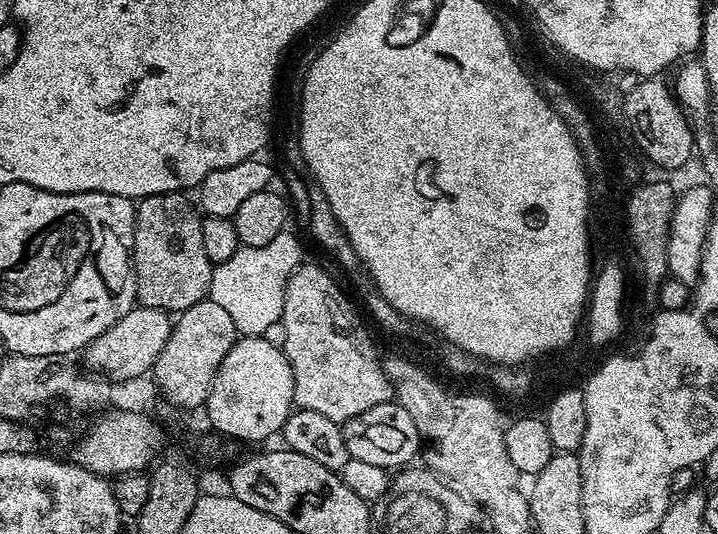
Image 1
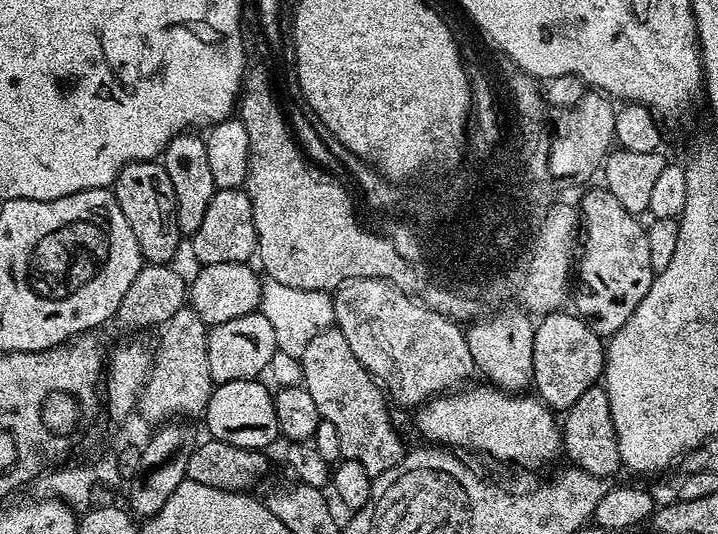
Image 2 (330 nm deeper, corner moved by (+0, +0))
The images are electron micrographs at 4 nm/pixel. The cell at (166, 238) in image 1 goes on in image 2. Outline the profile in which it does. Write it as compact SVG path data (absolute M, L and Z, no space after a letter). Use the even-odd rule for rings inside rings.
M136 160L133 164L127 164L116 176L114 195L118 206L122 206L122 214L126 214L126 222L130 222L130 230L134 230L141 257L150 264L167 264L175 261L182 237L176 221L174 186L170 182L170 174L166 174L163 163L156 160Z

